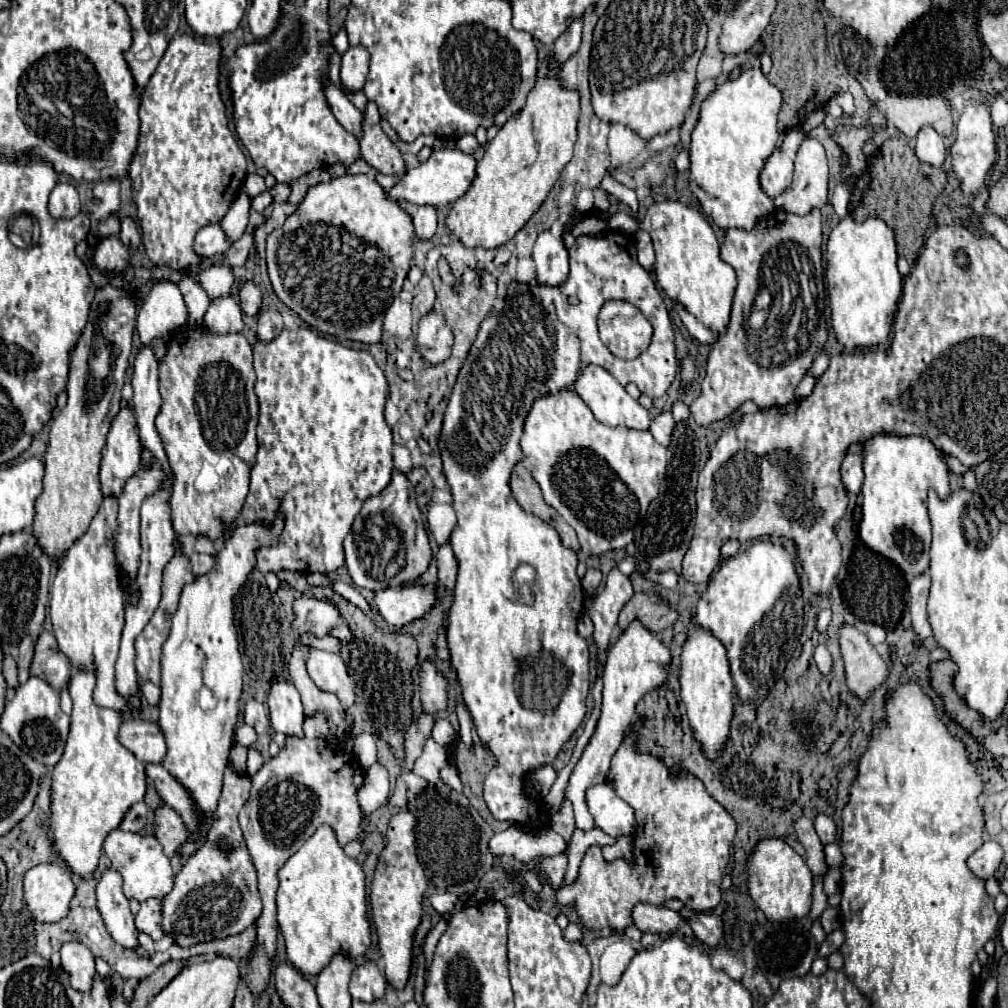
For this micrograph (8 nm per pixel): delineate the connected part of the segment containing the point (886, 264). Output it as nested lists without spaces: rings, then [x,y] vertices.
[[[845,216],[829,234],[825,276],[831,300],[831,326],[837,342],[849,350],[887,342],[901,296],[893,230],[879,218],[857,224],[851,216]]]

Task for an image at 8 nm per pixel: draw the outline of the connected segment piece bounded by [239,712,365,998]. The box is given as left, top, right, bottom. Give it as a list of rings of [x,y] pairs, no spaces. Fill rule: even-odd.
[[[315,712],[313,716],[305,716],[303,722],[303,738],[297,736],[287,736],[285,746],[279,750],[277,756],[273,756],[269,762],[263,764],[263,768],[251,778],[253,788],[251,796],[245,802],[245,806],[239,812],[239,824],[249,848],[249,854],[253,858],[253,864],[257,868],[259,876],[259,892],[263,898],[263,914],[255,922],[255,946],[251,948],[249,956],[241,960],[241,978],[249,984],[249,990],[255,996],[263,994],[267,986],[271,984],[271,962],[277,954],[277,912],[275,912],[275,894],[277,894],[277,872],[279,868],[293,856],[301,844],[315,834],[315,830],[323,824],[331,826],[335,830],[337,842],[341,846],[353,842],[353,840],[363,840],[365,832],[361,828],[363,824],[363,810],[357,802],[357,792],[363,786],[363,768],[355,762],[355,756],[341,746],[331,746],[331,742],[337,742],[337,738],[331,734],[331,728],[323,716],[323,712]]]

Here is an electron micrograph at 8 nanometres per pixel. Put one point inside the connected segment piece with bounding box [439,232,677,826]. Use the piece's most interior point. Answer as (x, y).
(498, 644)

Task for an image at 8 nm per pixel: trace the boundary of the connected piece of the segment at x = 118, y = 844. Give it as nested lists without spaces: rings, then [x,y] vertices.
[[[113,830],[105,838],[105,856],[111,860],[111,868],[117,870],[123,878],[123,894],[145,902],[149,898],[165,898],[173,888],[173,870],[169,858],[165,858],[161,844],[153,834],[131,834],[123,830]]]

